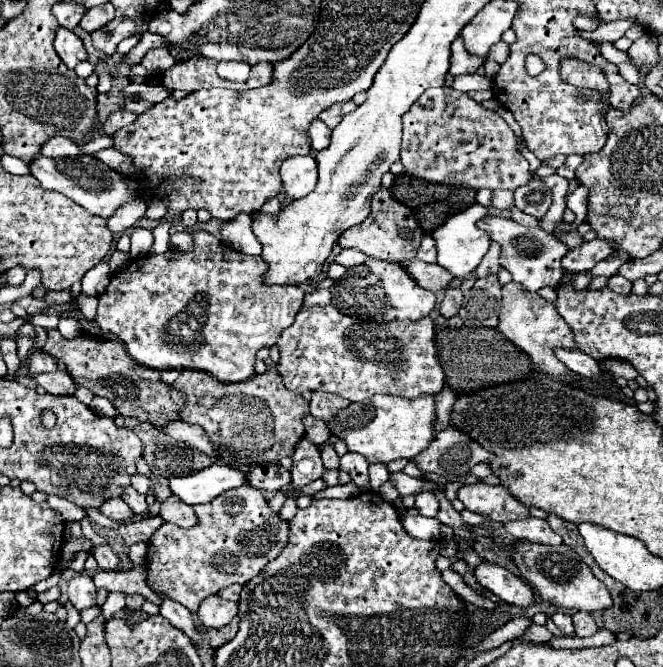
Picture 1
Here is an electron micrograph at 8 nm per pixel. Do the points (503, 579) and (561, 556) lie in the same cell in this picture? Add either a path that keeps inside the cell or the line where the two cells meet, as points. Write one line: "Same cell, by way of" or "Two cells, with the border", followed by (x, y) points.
Two cells, with the border (520, 576), (522, 576), (525, 579), (525, 582), (528, 582), (531, 586), (533, 586), (533, 590), (535, 590), (536, 593)

